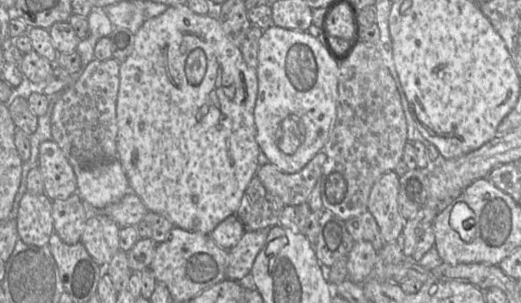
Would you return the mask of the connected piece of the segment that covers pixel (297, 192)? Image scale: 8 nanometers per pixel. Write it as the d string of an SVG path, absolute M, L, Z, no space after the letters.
M324 152L317 153L300 171L284 173L269 162L261 164L256 172L265 189L278 196L286 205L299 206L308 203L326 161Z

